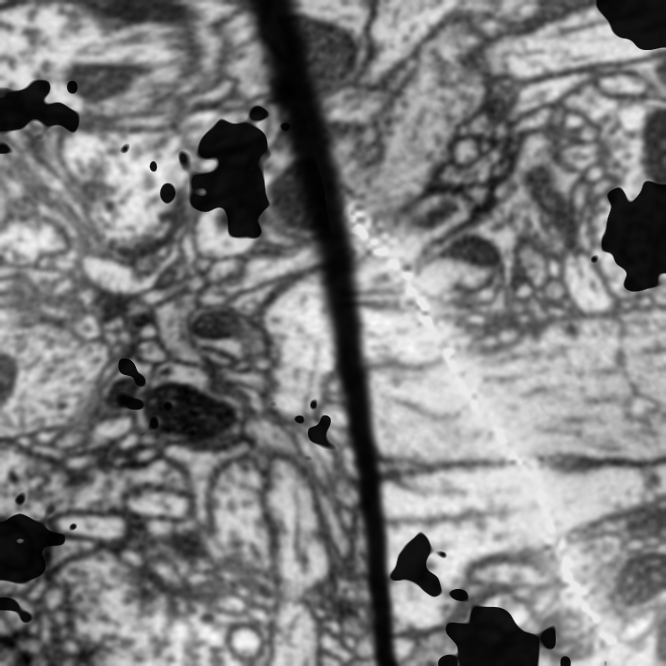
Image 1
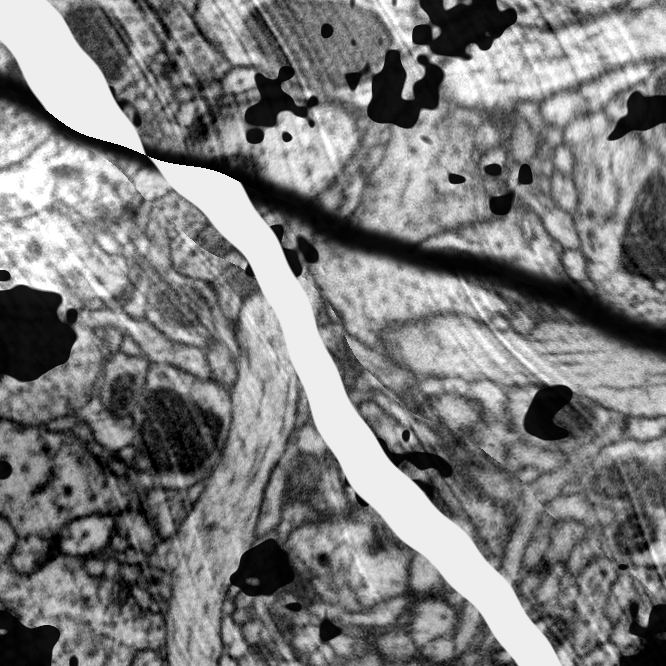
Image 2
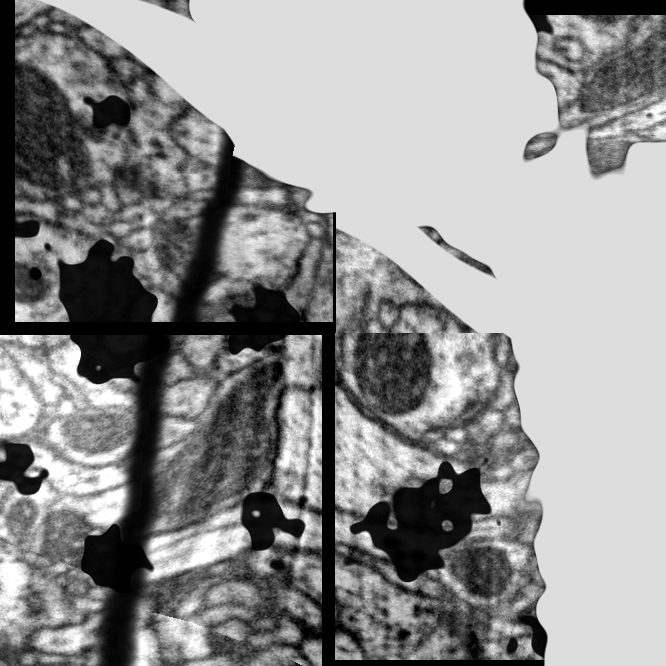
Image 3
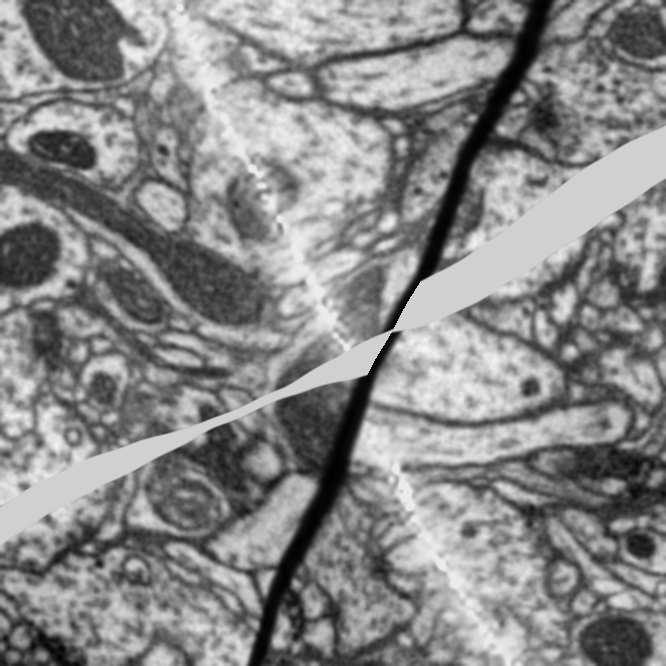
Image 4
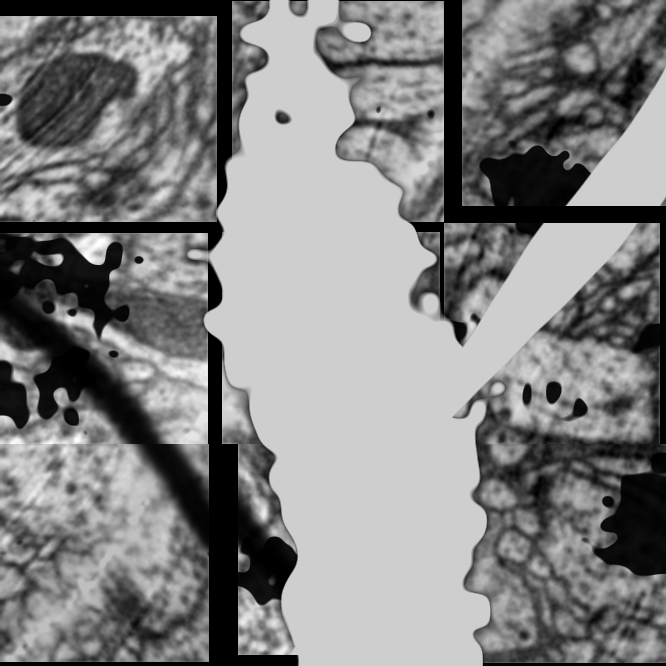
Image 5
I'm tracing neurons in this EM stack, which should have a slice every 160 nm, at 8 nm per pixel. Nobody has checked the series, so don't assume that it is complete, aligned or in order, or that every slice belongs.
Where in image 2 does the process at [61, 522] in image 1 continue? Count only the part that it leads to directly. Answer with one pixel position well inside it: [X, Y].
[88, 535]

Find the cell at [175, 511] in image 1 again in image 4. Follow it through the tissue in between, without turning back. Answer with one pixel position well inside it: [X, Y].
[192, 556]

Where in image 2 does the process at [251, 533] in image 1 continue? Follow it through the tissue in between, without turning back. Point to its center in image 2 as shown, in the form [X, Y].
[169, 510]

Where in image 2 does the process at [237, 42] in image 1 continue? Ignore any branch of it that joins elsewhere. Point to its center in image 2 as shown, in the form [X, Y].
[189, 60]

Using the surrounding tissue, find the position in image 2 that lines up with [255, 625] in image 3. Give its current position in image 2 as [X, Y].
[356, 582]

